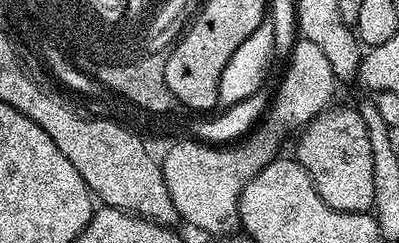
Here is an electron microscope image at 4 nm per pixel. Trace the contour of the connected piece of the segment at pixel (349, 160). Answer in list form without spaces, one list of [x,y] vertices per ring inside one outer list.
[[[340,107],[337,111],[327,109],[299,132],[300,144],[294,152],[295,158],[304,166],[314,181],[322,201],[339,211],[367,212],[374,201],[374,157],[370,149],[370,133],[362,121],[359,110]]]

